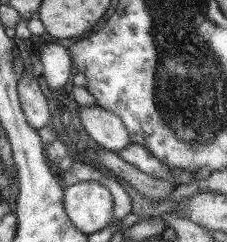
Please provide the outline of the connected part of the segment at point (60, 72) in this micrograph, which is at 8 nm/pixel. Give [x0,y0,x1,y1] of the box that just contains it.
[37,42,72,92]

